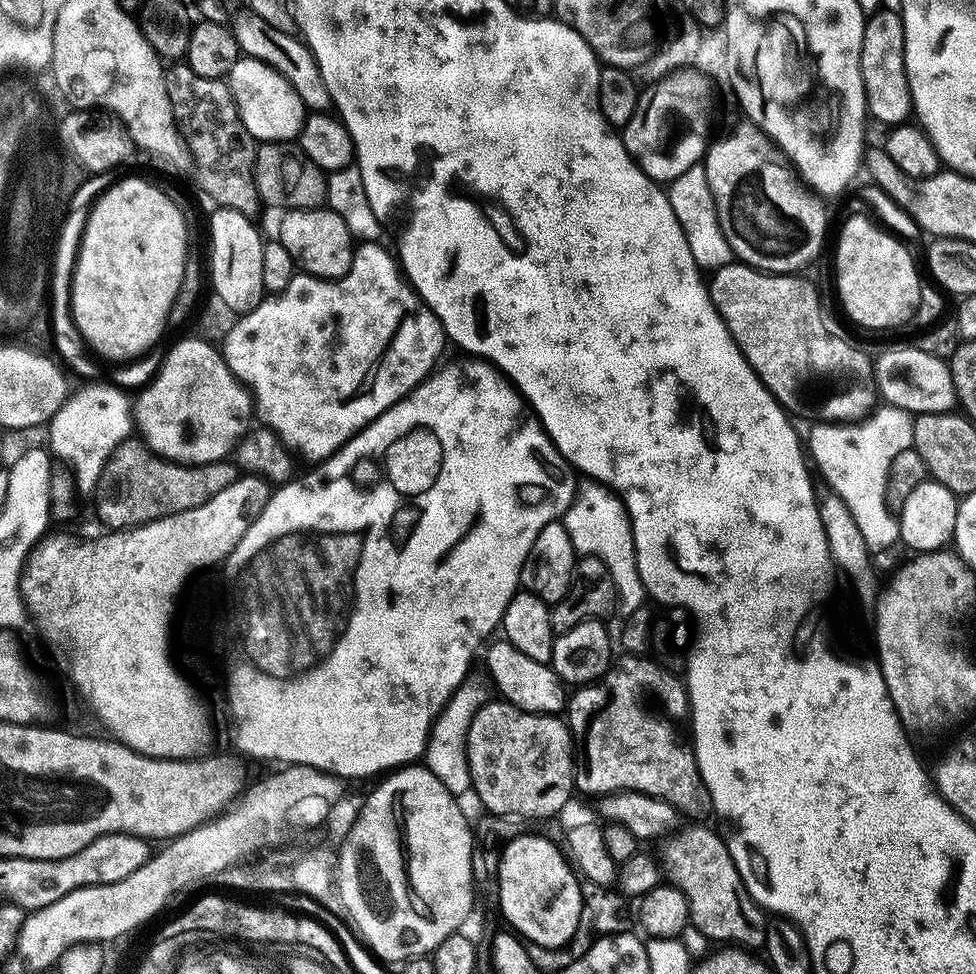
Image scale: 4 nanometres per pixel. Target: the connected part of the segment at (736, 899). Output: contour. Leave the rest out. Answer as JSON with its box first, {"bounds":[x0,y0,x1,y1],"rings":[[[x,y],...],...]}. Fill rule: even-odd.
{"bounds":[655,822,766,946],"rings":[[[688,822],[685,828],[678,829],[669,838],[665,848],[657,850],[655,859],[663,879],[684,896],[693,929],[696,927],[716,940],[724,940],[720,942],[737,942],[744,946],[763,945],[766,931],[764,909],[748,894],[738,874],[738,866],[734,866],[734,858],[725,837],[700,824],[703,823]]]}

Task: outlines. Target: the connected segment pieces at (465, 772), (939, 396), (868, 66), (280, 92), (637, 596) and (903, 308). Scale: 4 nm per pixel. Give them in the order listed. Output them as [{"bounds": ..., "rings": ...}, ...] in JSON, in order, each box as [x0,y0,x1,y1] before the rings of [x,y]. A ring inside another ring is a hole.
[{"bounds":[423,678,489,794],"rings":[[[465,678],[459,684],[446,703],[440,708],[438,715],[433,719],[424,746],[423,763],[450,790],[453,794],[468,792],[472,786],[472,775],[468,769],[468,731],[472,726],[472,719],[476,717],[481,707],[489,703],[489,685],[480,680]],[[488,687],[488,688],[487,688]]]},{"bounds":[874,346,958,413],"rings":[[[915,346],[908,348],[892,348],[874,360],[876,379],[879,391],[893,408],[905,408],[907,412],[951,413],[958,397],[954,382],[951,380],[949,361],[934,358],[934,354],[926,354]]]},{"bounds":[860,6,912,126],"rings":[[[881,6],[865,19],[860,69],[867,111],[887,126],[905,123],[912,112],[912,95],[904,69],[904,23],[895,7]]]},{"bounds":[226,55,306,142],"rings":[[[241,55],[228,73],[226,83],[236,97],[238,114],[253,140],[292,142],[299,137],[300,131],[304,129],[306,109],[294,86],[281,72],[274,70],[266,62],[255,60],[253,56]]]},{"bounds":[562,478,646,613],"rings":[[[591,478],[575,489],[568,511],[562,517],[562,523],[568,529],[572,545],[580,556],[598,558],[608,568],[608,575],[616,584],[616,590],[622,599],[625,613],[638,610],[646,604],[646,593],[642,586],[642,578],[636,565],[634,550],[634,534],[632,524],[628,520],[628,509],[623,499],[613,492],[607,484],[601,484]]]},{"bounds":[836,216,922,328],"rings":[[[852,216],[840,228],[840,237],[836,240],[836,292],[845,314],[854,323],[864,328],[900,328],[916,315],[922,277],[916,273],[911,254],[900,245],[903,243],[875,219],[864,216]]]}]

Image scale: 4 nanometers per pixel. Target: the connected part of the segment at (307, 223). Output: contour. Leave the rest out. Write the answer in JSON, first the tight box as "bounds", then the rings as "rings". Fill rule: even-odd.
{"bounds":[278,206,354,278],"rings":[[[328,206],[319,208],[290,208],[280,220],[278,239],[290,250],[297,269],[307,275],[321,278],[339,278],[344,275],[354,251],[354,239],[346,222]]]}

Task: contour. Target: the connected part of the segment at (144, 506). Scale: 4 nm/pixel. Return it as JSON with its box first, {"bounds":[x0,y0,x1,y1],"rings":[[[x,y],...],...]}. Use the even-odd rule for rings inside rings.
{"bounds":[94,439,234,529],"rings":[[[139,439],[123,440],[108,456],[94,489],[96,512],[109,529],[132,528],[175,512],[185,506],[200,504],[209,500],[218,490],[222,490],[234,479],[231,463],[198,464],[185,466],[174,464],[156,456],[144,447]]]}

